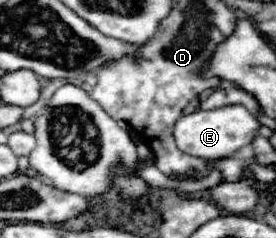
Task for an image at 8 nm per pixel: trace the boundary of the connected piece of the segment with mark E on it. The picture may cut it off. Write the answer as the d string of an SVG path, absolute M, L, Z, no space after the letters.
M224 106L208 112L196 110L192 114L182 116L176 122L174 140L176 140L176 146L190 156L196 156L202 160L218 160L218 158L232 156L242 146L250 144L252 138L256 136L258 126L260 122L244 106Z

